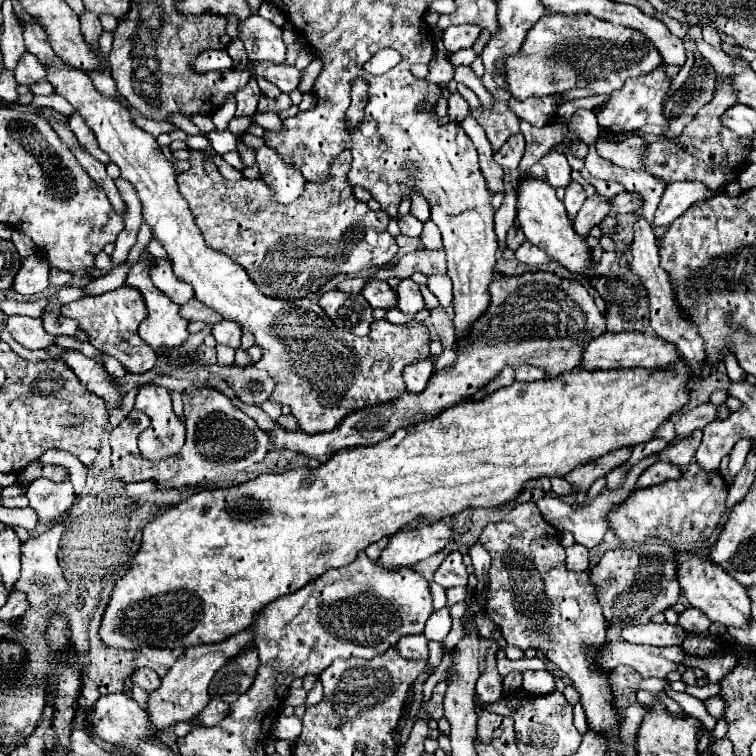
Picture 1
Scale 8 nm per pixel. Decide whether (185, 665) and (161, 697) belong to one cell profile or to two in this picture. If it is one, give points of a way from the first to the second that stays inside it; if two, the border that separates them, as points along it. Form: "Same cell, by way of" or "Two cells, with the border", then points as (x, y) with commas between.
Same cell, by way of (176, 685)

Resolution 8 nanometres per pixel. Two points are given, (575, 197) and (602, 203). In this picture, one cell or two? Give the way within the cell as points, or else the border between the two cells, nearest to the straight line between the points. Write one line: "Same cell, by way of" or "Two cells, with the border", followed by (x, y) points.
Two cells, with the border (573, 221), (576, 219), (576, 216), (578, 215), (580, 208), (582, 208), (587, 198)

